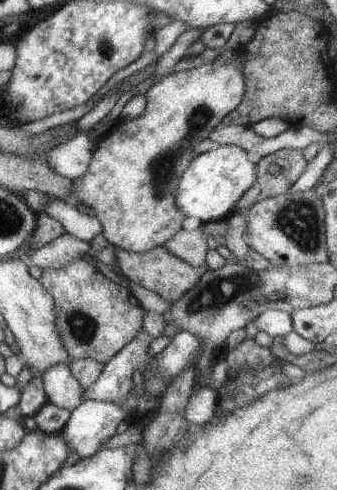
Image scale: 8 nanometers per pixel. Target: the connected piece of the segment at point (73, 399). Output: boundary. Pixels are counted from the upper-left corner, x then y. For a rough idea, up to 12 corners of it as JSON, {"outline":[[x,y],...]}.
{"outline":[[69,362],[42,374],[44,391],[54,405],[78,407],[83,387]]}

